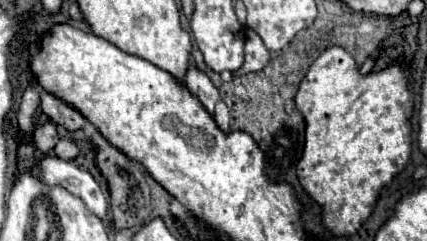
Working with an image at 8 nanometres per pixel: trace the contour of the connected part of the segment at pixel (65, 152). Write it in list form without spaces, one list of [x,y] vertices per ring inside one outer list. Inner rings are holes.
[[[59,140],[59,144],[55,146],[55,154],[57,154],[61,160],[75,160],[77,154],[79,154],[79,148],[77,148],[75,142],[71,142],[71,140]]]

